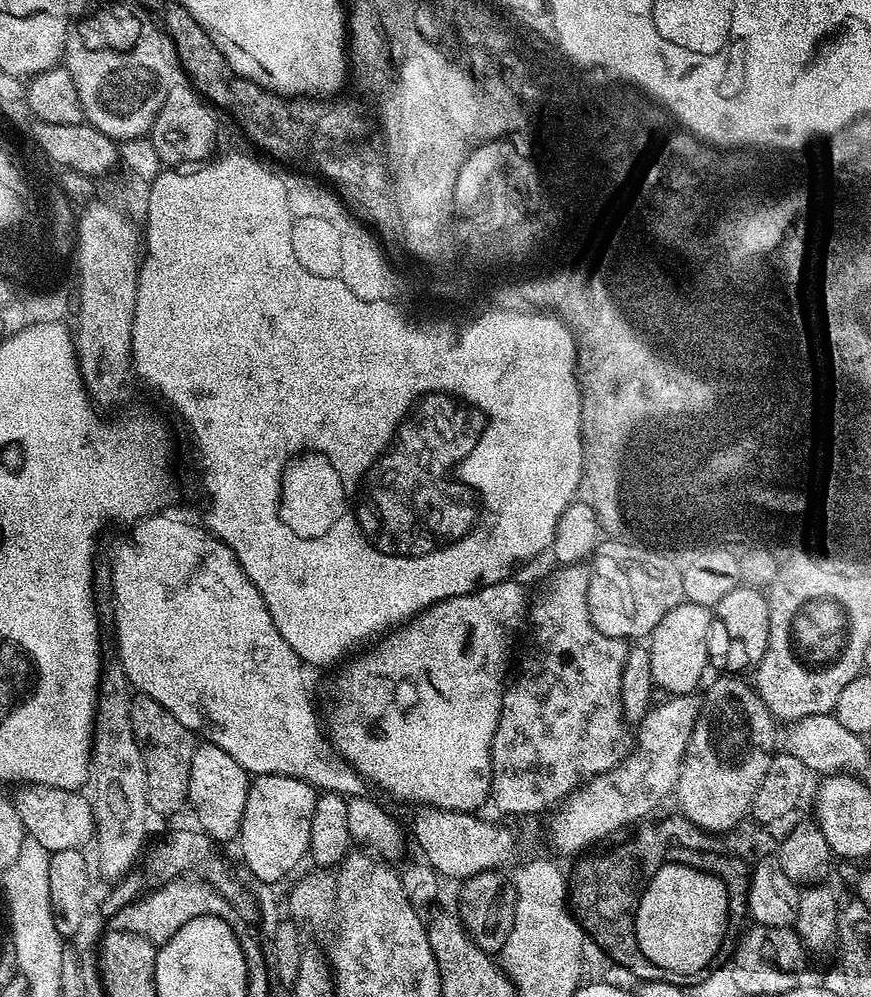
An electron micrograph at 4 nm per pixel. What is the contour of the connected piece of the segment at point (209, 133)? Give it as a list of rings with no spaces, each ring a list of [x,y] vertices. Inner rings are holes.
[[[191,86],[187,89],[176,89],[172,96],[166,97],[166,102],[162,102],[162,110],[158,110],[150,133],[161,165],[196,166],[207,161],[217,151],[216,120],[212,115],[213,109]]]

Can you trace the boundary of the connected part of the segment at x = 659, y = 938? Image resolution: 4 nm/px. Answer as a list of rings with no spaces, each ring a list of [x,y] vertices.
[[[668,862],[665,863],[659,870],[654,873],[651,880],[648,881],[644,889],[644,897],[640,900],[640,905],[636,911],[636,934],[638,938],[638,946],[642,950],[642,954],[646,954],[646,958],[650,958],[650,962],[654,966],[662,967],[665,971],[690,973],[700,971],[703,968],[709,967],[717,959],[717,952],[720,949],[720,943],[723,942],[724,932],[727,931],[728,918],[728,896],[727,890],[724,888],[724,883],[717,876],[713,876],[708,872],[702,872],[696,866],[687,868],[684,862]]]

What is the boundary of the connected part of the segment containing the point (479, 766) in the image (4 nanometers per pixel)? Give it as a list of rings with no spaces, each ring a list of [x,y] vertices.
[[[509,578],[500,584],[477,588],[475,592],[468,592],[464,596],[451,596],[448,600],[440,600],[413,616],[403,626],[389,631],[383,639],[364,650],[369,652],[361,651],[352,658],[357,660],[349,659],[348,669],[332,684],[332,717],[329,718],[328,724],[326,720],[326,736],[339,759],[344,760],[358,775],[364,777],[369,785],[377,784],[380,788],[386,788],[400,800],[413,800],[416,806],[449,808],[451,812],[479,813],[480,807],[484,803],[487,805],[492,795],[492,783],[488,780],[488,740],[492,740],[492,727],[496,724],[494,706],[500,705],[500,668],[504,665],[502,648],[507,646],[509,638],[514,638],[516,620],[520,620],[520,608],[524,608],[524,596],[520,596],[524,587],[521,581]]]

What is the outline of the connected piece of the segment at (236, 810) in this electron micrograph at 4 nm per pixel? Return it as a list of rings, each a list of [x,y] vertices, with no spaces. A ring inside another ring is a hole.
[[[207,742],[201,743],[190,762],[190,786],[188,787],[188,804],[190,812],[196,815],[199,827],[213,841],[231,842],[240,834],[242,818],[246,810],[248,797],[249,773],[245,772],[226,750]]]

